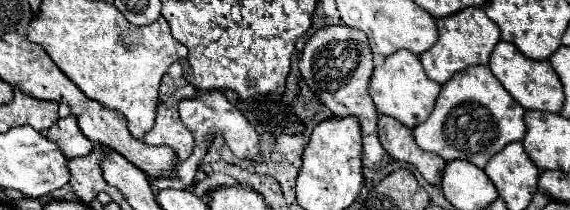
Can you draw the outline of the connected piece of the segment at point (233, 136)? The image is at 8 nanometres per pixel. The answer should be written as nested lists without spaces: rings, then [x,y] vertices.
[[[221,91],[206,92],[198,94],[196,98],[186,98],[180,102],[180,118],[182,122],[188,126],[188,130],[192,132],[194,140],[196,140],[196,148],[192,152],[190,158],[182,160],[176,168],[176,174],[178,178],[158,178],[152,182],[152,186],[156,190],[162,190],[162,188],[186,188],[186,186],[192,186],[194,182],[194,176],[196,176],[196,170],[198,170],[198,164],[200,160],[206,156],[206,138],[208,136],[222,136],[224,142],[228,144],[228,148],[238,156],[238,158],[250,158],[250,160],[256,160],[256,162],[262,162],[260,158],[260,150],[258,150],[258,134],[256,130],[250,126],[250,122],[244,118],[244,114],[226,100],[226,96]]]

